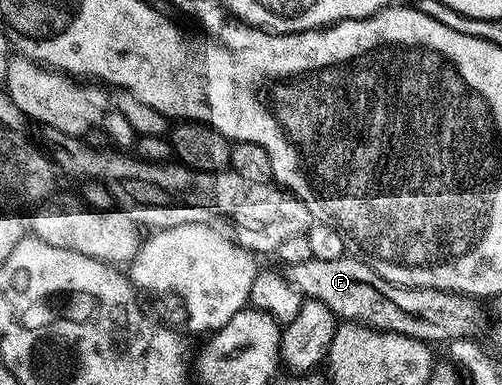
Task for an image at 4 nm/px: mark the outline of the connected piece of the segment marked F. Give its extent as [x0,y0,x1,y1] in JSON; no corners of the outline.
[288,256,486,344]

